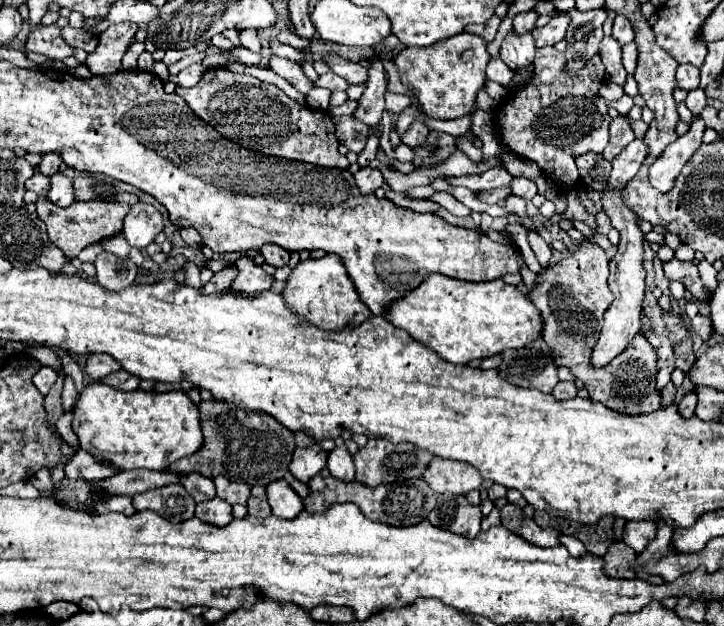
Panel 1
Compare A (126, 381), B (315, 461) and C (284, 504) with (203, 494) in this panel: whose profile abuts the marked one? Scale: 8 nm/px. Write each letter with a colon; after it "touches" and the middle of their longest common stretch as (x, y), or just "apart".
A: apart
B: apart
C: apart

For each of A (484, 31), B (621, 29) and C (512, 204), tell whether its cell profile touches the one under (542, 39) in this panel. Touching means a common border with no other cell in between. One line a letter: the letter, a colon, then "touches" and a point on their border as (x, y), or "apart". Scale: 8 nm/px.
A: apart
B: apart
C: apart

